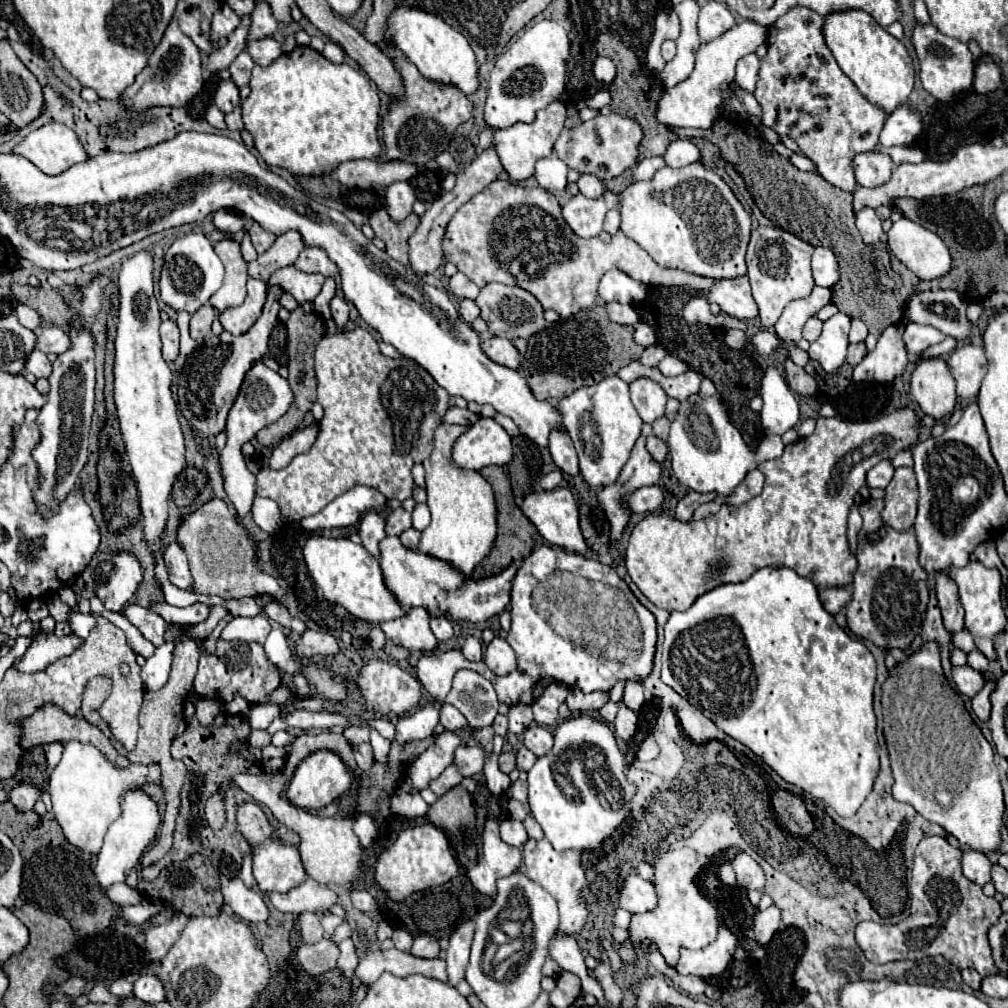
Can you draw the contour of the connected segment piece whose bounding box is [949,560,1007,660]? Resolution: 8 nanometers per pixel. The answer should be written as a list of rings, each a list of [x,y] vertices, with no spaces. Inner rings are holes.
[[[971,560],[963,568],[949,570],[949,578],[959,586],[961,604],[965,608],[965,628],[975,638],[975,646],[979,652],[987,656],[987,660],[997,660],[995,648],[993,648],[993,634],[1003,630],[1007,624],[1003,604],[1001,604],[1001,574],[997,568],[985,568],[979,560]]]

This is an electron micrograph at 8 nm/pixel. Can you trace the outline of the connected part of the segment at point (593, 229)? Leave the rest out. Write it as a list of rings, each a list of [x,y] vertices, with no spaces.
[[[605,192],[599,200],[589,200],[583,194],[577,194],[563,204],[561,212],[577,236],[593,238],[603,230],[603,218],[611,208],[619,208],[619,194]]]

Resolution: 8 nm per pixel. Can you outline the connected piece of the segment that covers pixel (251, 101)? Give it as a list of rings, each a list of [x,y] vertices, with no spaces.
[[[297,46],[293,52],[281,54],[269,66],[255,66],[249,86],[251,94],[241,104],[243,122],[267,166],[285,168],[295,176],[321,176],[345,160],[377,158],[383,152],[377,138],[379,94],[361,72],[345,62],[333,64],[313,48]]]

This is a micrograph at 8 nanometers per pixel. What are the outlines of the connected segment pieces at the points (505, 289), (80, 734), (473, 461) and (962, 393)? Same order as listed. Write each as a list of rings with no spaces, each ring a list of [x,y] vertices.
[[[491,282],[485,288],[481,288],[475,302],[481,308],[481,318],[487,322],[489,330],[495,336],[501,336],[501,338],[507,338],[507,340],[515,340],[519,336],[529,338],[531,334],[545,328],[543,306],[537,302],[537,298],[533,294],[529,294],[527,290],[523,290],[519,286],[507,286],[507,284]]]
[[[43,704],[41,708],[37,708],[31,716],[27,716],[25,720],[19,722],[19,728],[21,728],[21,746],[23,748],[31,748],[35,744],[49,744],[49,742],[69,742],[69,740],[79,740],[79,742],[91,742],[95,746],[99,746],[99,750],[103,750],[107,754],[107,758],[111,758],[113,762],[119,762],[119,766],[127,766],[129,764],[129,758],[119,754],[111,740],[93,724],[89,724],[85,718],[81,716],[71,716],[67,714],[63,708],[55,706],[55,704]]]
[[[479,418],[451,448],[451,462],[463,470],[481,470],[491,464],[507,466],[511,458],[511,436],[493,418]]]
[[[961,344],[953,350],[947,364],[957,382],[957,396],[963,400],[975,400],[987,374],[987,358],[983,346]]]

